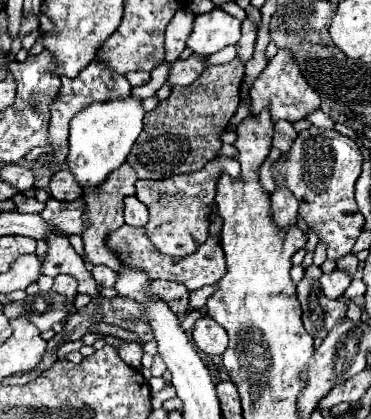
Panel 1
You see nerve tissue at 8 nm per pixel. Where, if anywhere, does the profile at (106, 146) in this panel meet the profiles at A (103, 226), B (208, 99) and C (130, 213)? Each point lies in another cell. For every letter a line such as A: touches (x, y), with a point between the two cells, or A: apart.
A: touches (106, 177)
B: touches (137, 136)
C: apart

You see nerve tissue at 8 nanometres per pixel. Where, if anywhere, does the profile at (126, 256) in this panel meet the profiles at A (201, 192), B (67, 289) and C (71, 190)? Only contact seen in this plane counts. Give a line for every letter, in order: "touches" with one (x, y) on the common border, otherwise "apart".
A: touches (178, 256)
B: apart
C: apart

